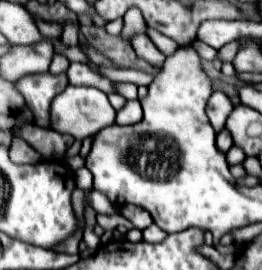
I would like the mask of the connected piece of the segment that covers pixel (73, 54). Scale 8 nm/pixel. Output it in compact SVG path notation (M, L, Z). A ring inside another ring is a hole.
M60 38L52 40L52 44L54 44L54 50L56 50L58 54L66 56L70 62L82 62L82 64L88 64L88 58L86 58L86 54L84 54L84 52L82 52L78 46L64 46Z

